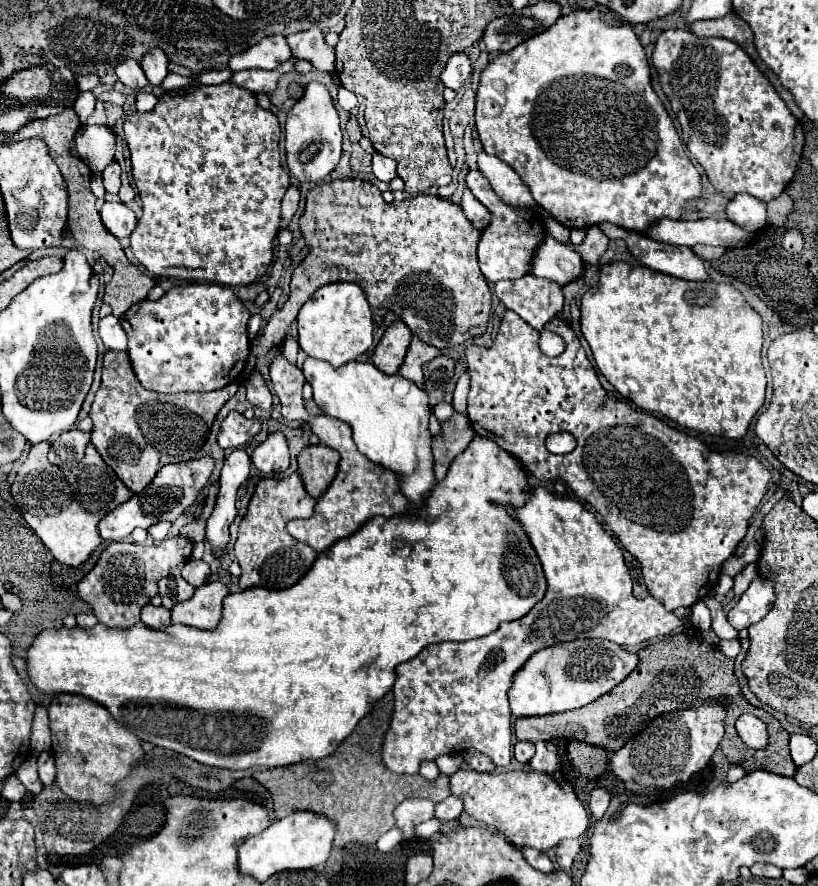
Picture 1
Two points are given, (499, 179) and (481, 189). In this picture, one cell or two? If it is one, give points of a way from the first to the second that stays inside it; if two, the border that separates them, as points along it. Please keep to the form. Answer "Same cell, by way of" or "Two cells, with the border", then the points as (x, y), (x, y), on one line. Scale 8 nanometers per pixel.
Two cells, with the border (478, 170), (488, 179), (494, 191), (504, 203), (512, 205), (512, 207), (536, 208)

